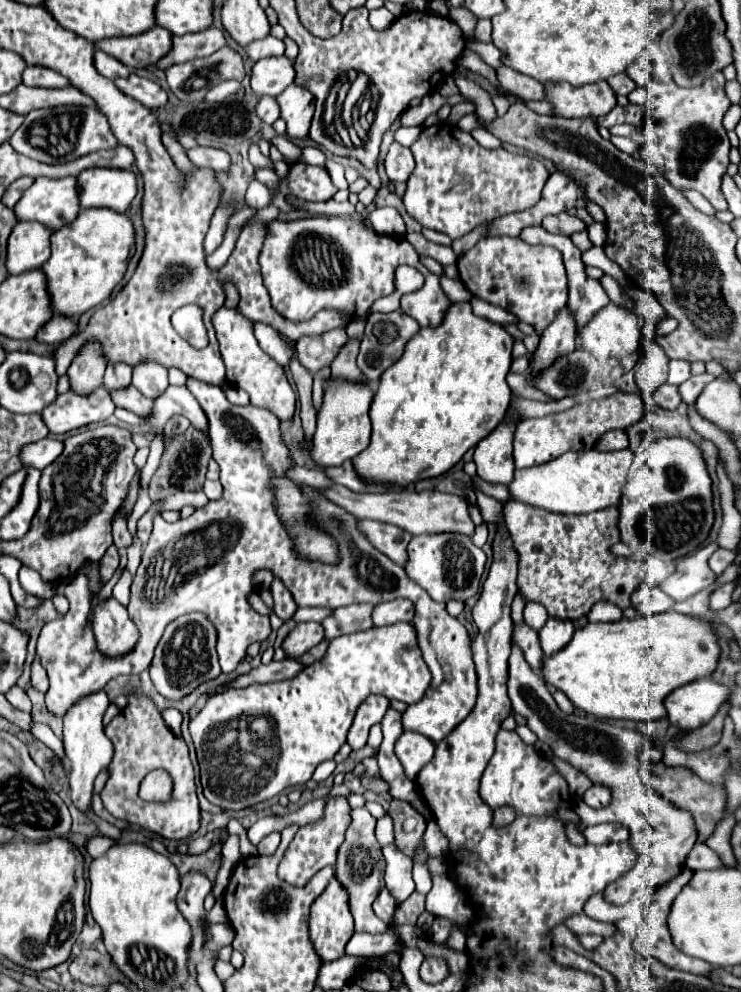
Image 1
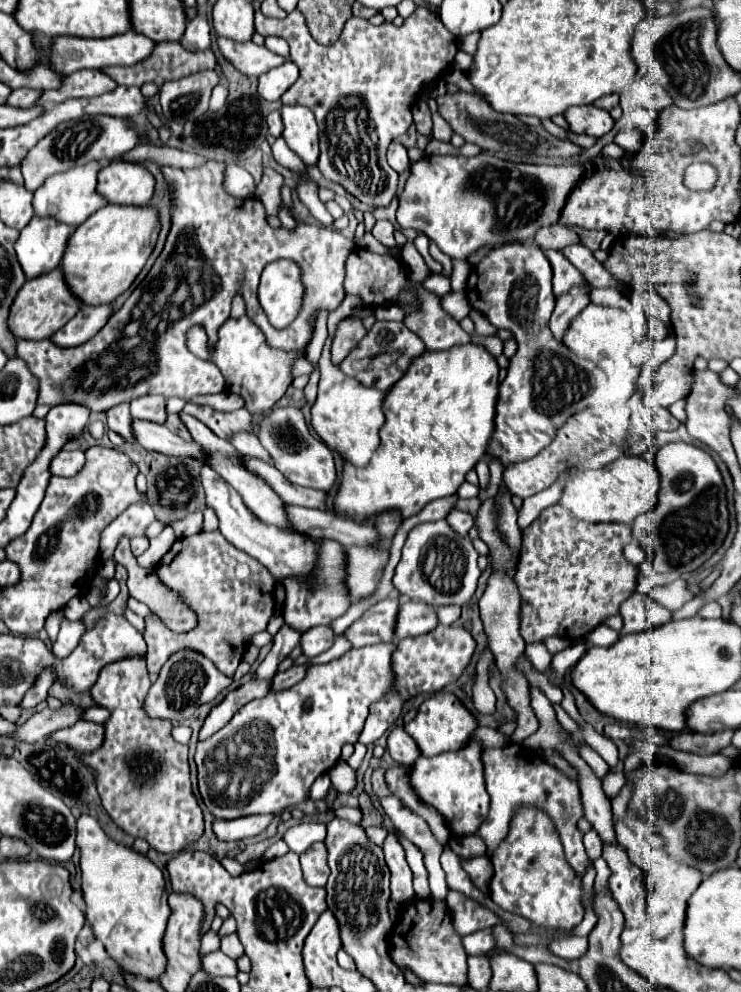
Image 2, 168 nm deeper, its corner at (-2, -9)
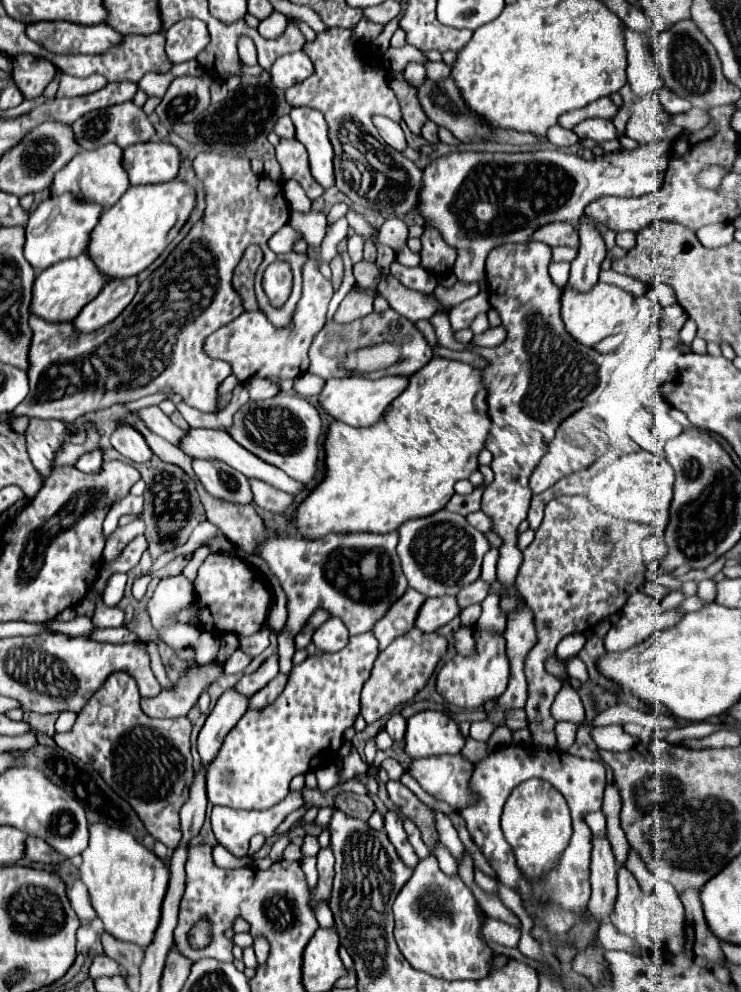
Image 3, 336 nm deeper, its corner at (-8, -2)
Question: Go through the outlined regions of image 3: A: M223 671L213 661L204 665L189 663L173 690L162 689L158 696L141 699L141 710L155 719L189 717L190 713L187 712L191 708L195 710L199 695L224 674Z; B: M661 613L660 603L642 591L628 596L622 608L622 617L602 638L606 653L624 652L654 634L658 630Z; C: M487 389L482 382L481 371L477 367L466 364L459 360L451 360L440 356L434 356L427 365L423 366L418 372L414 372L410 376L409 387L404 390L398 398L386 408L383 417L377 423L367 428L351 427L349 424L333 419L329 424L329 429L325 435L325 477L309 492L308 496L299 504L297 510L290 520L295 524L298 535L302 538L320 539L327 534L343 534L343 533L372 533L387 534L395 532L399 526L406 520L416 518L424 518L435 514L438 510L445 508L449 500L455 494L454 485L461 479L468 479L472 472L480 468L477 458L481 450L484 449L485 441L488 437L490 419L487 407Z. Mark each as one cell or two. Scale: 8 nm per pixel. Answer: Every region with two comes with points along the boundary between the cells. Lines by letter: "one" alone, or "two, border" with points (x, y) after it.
A: one
B: one
C: one

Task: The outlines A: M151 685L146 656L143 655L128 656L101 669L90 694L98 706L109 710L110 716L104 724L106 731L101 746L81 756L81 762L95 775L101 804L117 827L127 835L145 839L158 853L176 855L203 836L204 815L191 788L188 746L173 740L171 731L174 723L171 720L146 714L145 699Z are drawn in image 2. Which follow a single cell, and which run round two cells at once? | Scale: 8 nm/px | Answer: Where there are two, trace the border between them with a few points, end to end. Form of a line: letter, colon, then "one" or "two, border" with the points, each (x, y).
A: one

